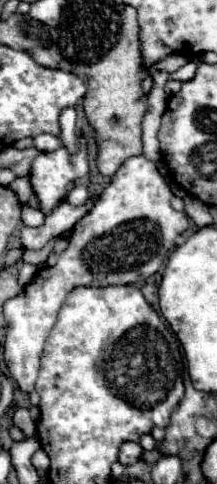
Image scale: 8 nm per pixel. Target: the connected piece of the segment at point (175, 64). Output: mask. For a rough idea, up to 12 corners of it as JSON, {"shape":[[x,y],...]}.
{"shape":[[170,55],[168,59],[156,63],[150,69],[180,69],[188,63],[184,55]]}

